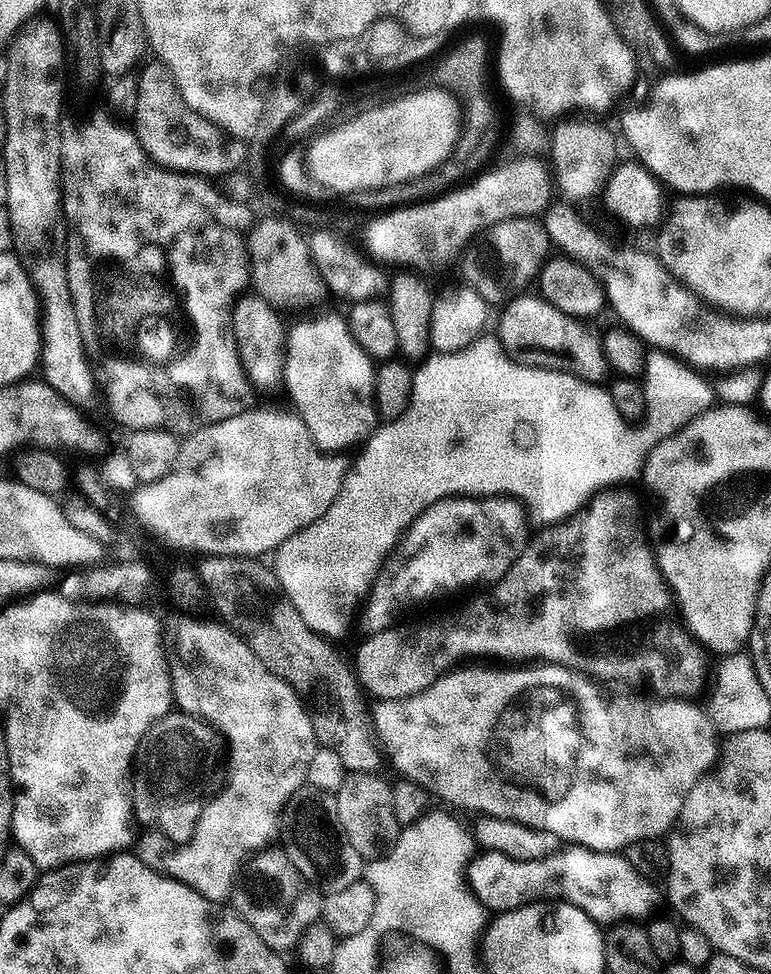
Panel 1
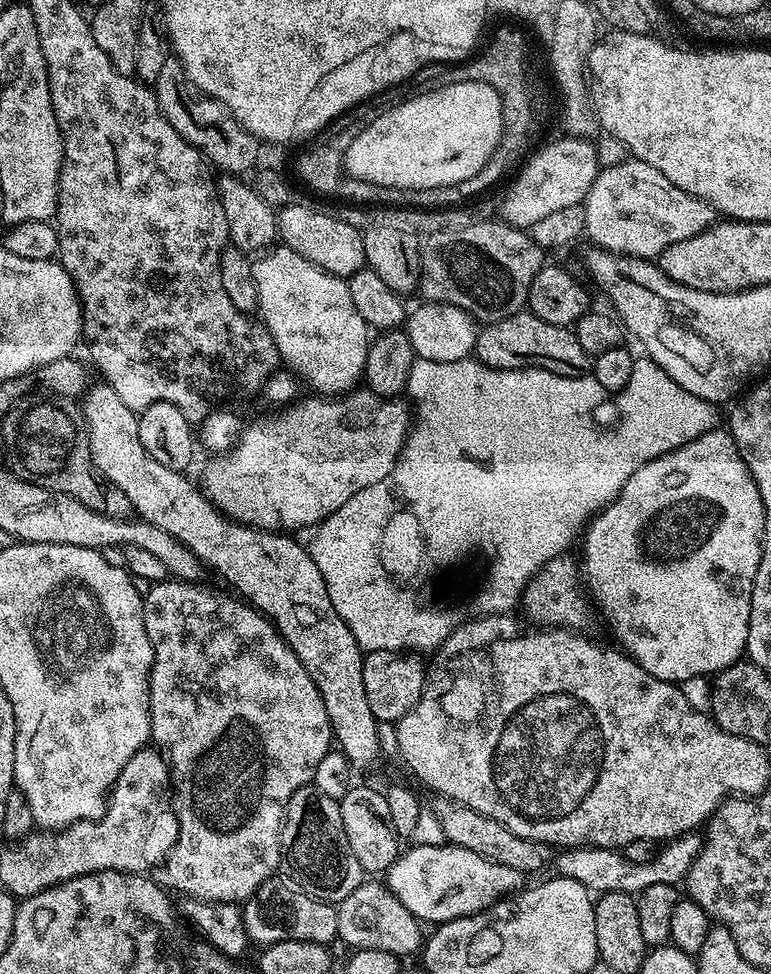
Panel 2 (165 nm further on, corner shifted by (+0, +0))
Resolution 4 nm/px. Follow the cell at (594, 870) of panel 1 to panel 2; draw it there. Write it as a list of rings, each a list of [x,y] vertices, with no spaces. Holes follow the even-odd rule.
[[[414,844],[411,847],[410,849],[407,847],[395,863],[389,867],[385,873],[384,882],[389,891],[407,906],[413,915],[421,921],[428,920],[429,925],[444,924],[447,920],[483,912],[490,905],[498,903],[500,899],[507,898],[525,887],[525,873],[513,870],[510,866],[502,866],[493,860],[482,858],[482,854],[474,854],[474,850],[434,844]]]

